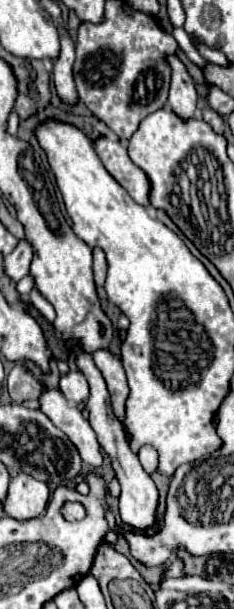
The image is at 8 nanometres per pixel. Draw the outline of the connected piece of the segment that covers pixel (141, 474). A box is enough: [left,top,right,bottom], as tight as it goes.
[64,340,158,530]

